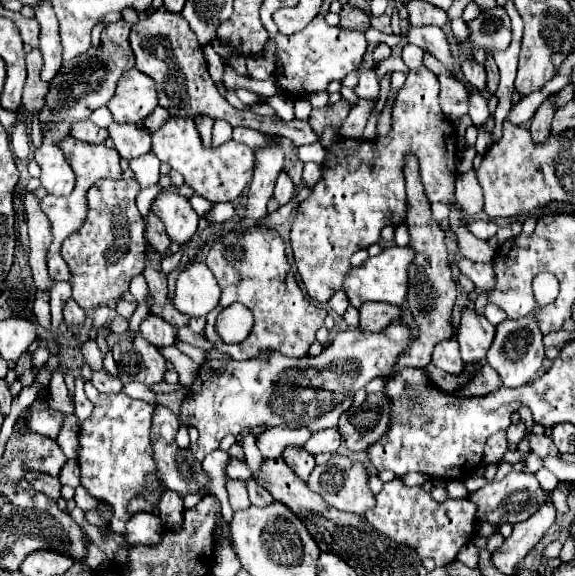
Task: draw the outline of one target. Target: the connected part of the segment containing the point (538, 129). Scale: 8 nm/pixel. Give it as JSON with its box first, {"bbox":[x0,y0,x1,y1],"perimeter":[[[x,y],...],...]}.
{"bbox":[531,96,555,144],"perimeter":[[[549,96],[541,106],[539,106],[539,110],[535,112],[535,116],[533,116],[533,122],[531,122],[531,134],[533,134],[533,140],[537,142],[537,144],[541,144],[541,142],[545,142],[547,140],[547,136],[549,136],[549,128],[551,128],[551,120],[553,120],[553,116],[555,116],[555,104],[553,104],[553,98]]]}

